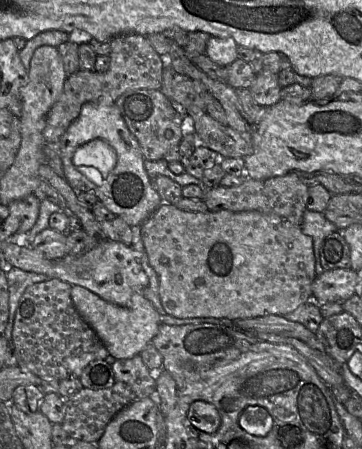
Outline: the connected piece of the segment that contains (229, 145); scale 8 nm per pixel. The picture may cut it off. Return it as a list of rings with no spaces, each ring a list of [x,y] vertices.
[[[190,106],[185,113],[194,121],[199,144],[227,158],[245,158],[252,154],[253,146],[249,137],[217,122],[196,106]]]

